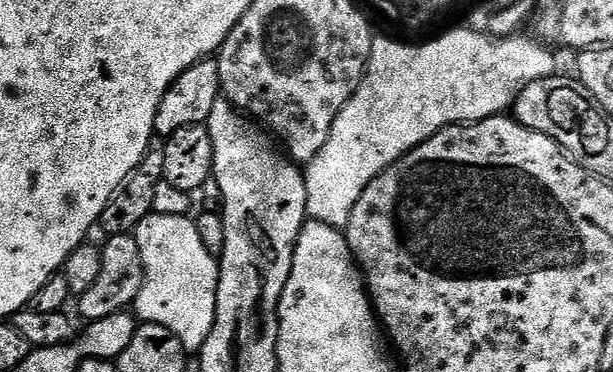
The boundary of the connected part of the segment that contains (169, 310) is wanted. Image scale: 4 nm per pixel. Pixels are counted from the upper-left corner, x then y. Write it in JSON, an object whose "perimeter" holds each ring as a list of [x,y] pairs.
{"perimeter":[[[153,213],[132,233],[144,262],[144,282],[132,308],[139,321],[172,330],[188,354],[198,354],[216,322],[220,264],[200,239],[197,223],[190,219],[189,215]]]}

